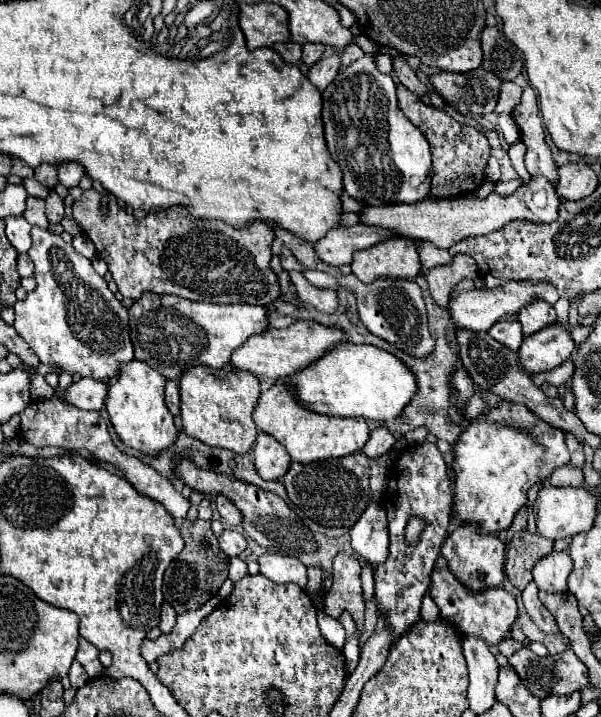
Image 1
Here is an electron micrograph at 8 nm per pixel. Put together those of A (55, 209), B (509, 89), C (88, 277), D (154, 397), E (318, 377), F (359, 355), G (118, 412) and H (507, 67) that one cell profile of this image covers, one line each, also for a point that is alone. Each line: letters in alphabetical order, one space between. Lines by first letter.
A
B
C
D G
E F
H

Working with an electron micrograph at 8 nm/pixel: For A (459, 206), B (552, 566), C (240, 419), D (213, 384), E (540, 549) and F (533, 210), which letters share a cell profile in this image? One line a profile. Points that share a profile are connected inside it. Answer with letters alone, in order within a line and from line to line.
A F
B
C D
E

